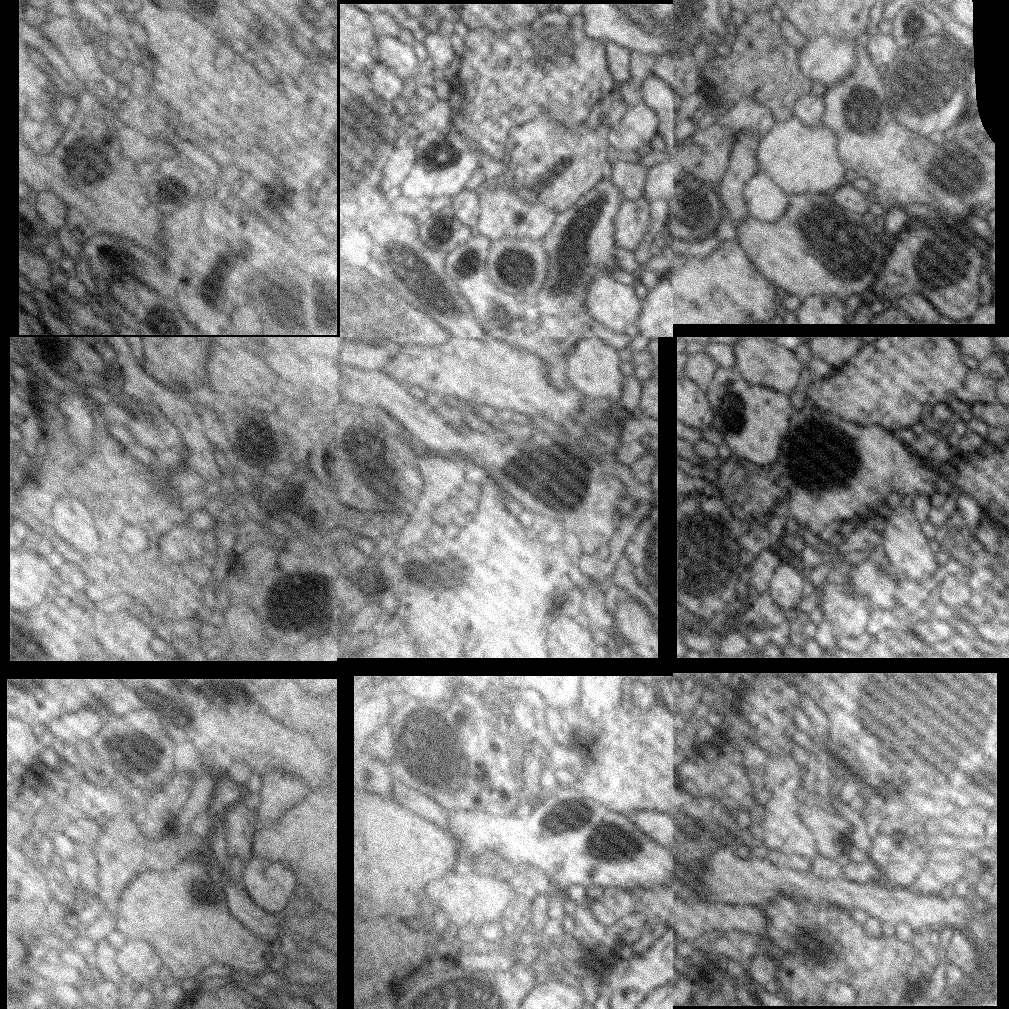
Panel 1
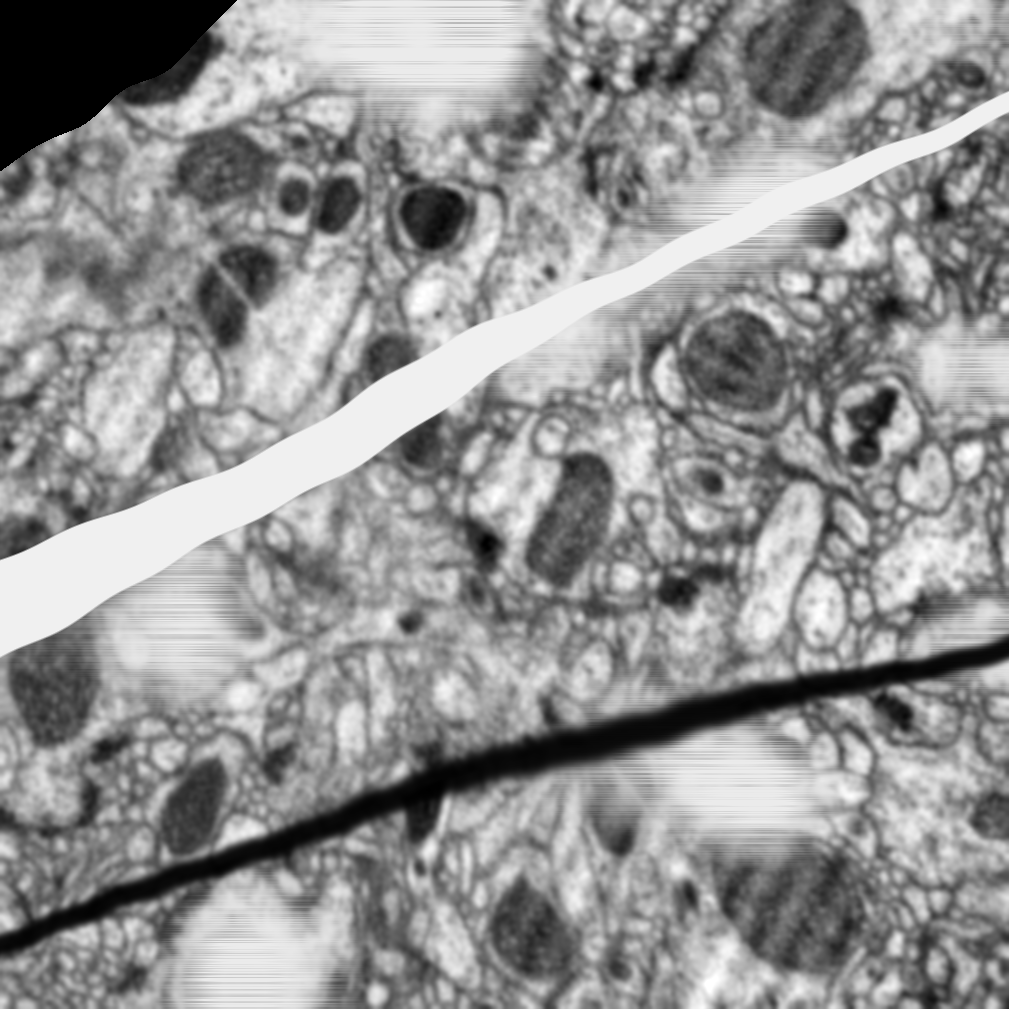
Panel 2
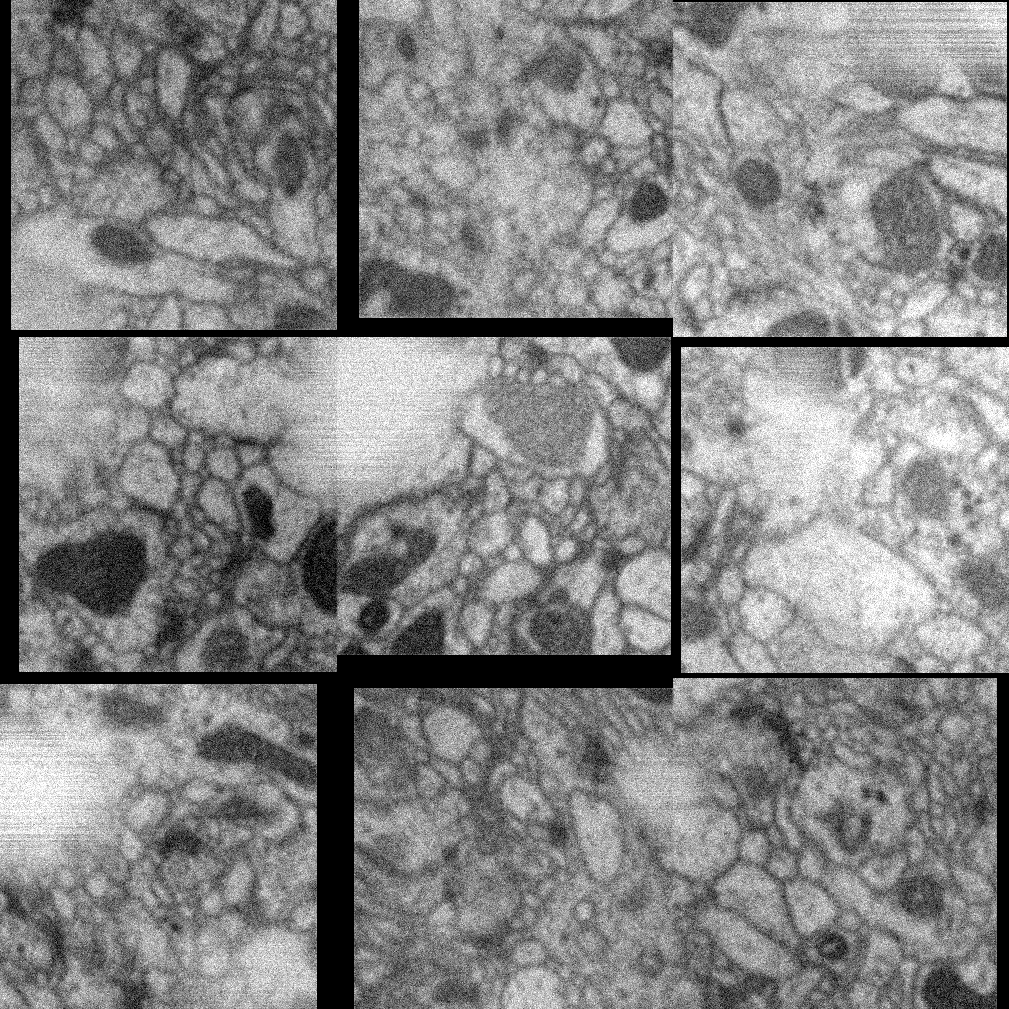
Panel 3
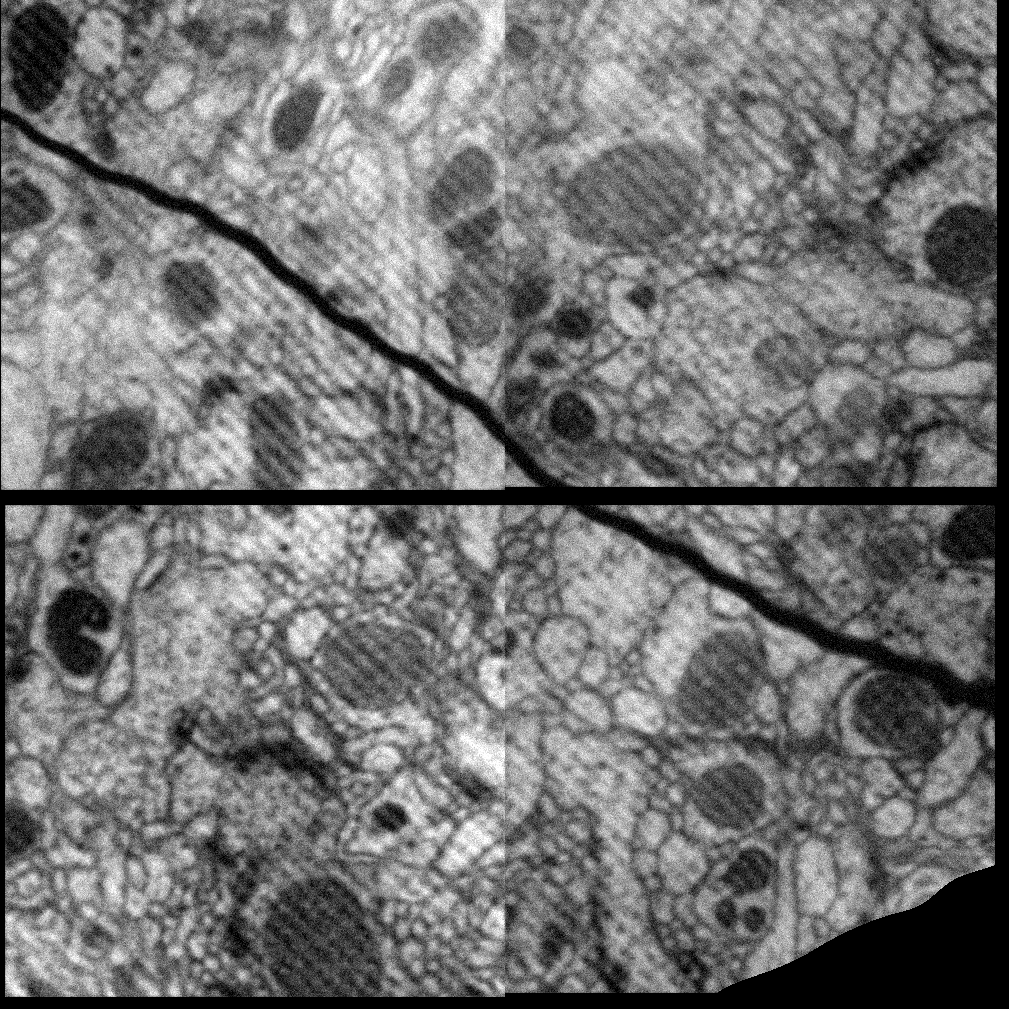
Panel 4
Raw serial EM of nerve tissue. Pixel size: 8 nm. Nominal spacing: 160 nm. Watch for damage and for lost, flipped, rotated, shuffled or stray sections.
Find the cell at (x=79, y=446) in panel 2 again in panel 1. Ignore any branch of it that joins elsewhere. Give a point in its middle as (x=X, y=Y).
(x=135, y=959)

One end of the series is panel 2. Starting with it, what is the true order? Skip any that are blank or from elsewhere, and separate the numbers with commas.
2, 4, 1, 3

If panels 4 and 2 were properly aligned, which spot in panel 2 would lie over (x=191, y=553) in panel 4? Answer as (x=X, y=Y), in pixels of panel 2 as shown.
(x=531, y=382)

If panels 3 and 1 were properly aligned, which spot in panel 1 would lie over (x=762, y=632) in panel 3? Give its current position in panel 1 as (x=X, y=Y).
(x=262, y=897)

